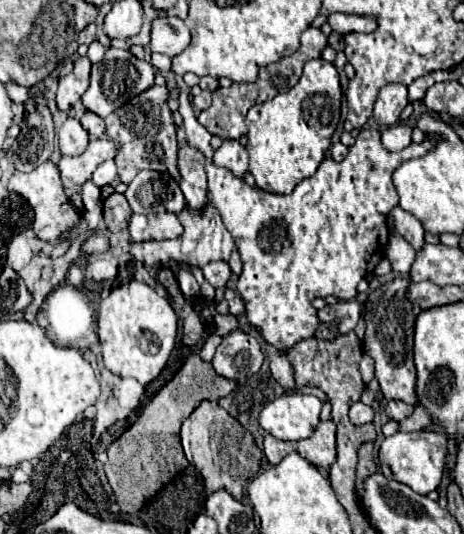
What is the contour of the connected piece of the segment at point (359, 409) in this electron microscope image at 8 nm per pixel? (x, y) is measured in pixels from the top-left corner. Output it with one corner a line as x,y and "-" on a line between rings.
355,402
355,404
349,408
349,420
351,420
355,426
369,424
369,422
373,422
373,408
371,408
371,406
365,406
363,402

